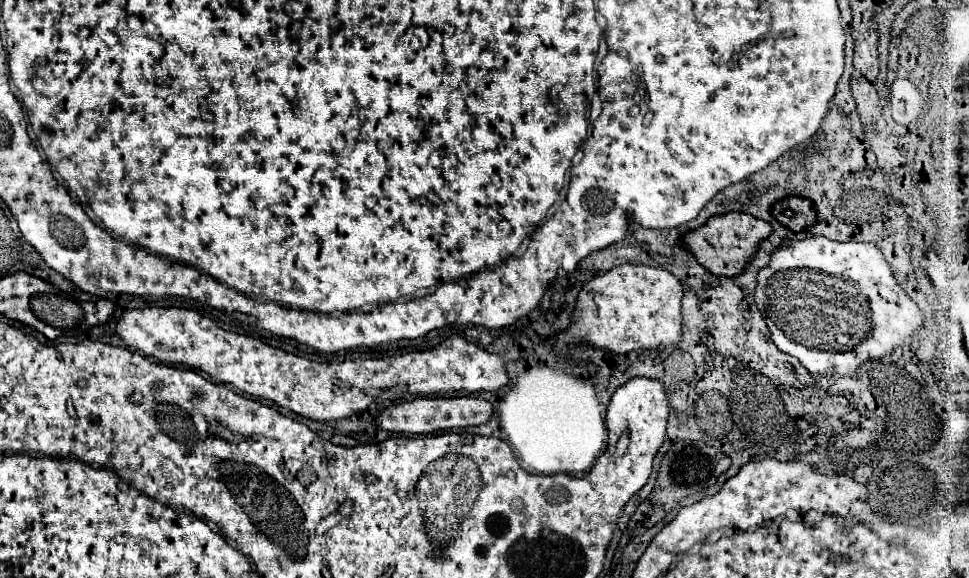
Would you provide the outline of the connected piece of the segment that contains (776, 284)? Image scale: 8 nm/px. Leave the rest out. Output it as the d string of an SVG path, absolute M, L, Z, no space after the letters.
M802 239L792 241L790 247L778 249L770 265L758 271L756 305L764 307L764 321L772 331L776 347L796 357L812 375L822 377L844 375L858 379L862 363L874 357L886 357L896 347L902 347L908 337L916 335L926 319L922 309L896 281L880 247L856 241L838 243L832 239Z

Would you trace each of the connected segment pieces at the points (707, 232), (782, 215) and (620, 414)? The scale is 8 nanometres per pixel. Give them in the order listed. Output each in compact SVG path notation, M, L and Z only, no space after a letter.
M726 213L710 217L706 225L702 225L696 231L690 231L684 237L684 245L688 247L688 251L694 253L698 263L706 267L710 273L722 277L736 277L746 269L748 263L752 263L752 257L756 257L758 253L760 241L770 237L772 231L774 229L770 223L756 219L748 213Z
M786 197L778 203L774 203L772 215L778 219L778 223L782 223L784 227L788 227L794 233L800 233L800 231L812 227L818 217L814 203L810 199L802 199L802 197Z
M634 377L632 381L618 387L614 397L610 399L608 413L606 413L608 447L610 447L610 443L614 443L616 445L616 455L624 455L628 451L638 453L638 449L648 449L650 447L648 439L652 439L652 433L656 433L656 437L664 443L666 417L668 417L668 395L666 395L664 383L660 379Z

